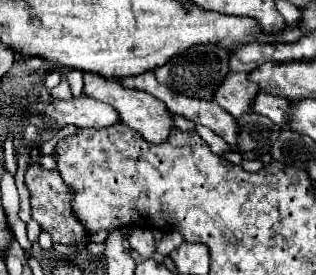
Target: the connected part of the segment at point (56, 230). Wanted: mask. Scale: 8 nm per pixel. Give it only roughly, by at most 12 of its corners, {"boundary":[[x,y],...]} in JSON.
{"boundary":[[28,164],[32,218],[54,242],[88,232],[60,172]]}

